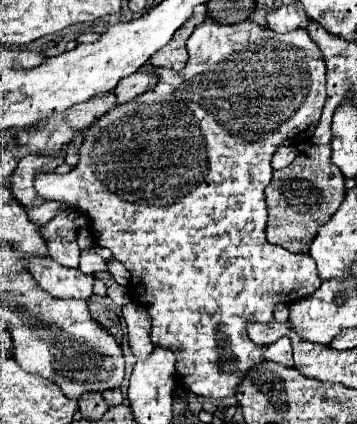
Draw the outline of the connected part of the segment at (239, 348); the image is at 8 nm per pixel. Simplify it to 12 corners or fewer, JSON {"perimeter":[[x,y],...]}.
{"perimeter":[[201,23],[181,71],[39,171],[129,269],[195,395],[249,323],[321,285],[265,239],[271,157],[309,141],[305,29]]}

